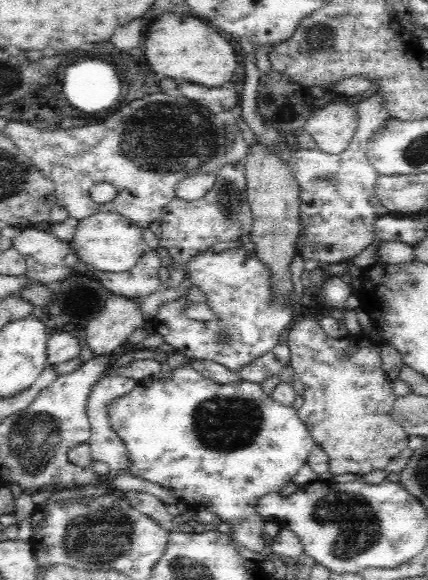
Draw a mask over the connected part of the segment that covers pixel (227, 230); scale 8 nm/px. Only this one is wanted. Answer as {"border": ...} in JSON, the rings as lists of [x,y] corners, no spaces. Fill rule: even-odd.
{"border":[[[225,164],[216,173],[218,182],[203,198],[184,201],[176,198],[166,206],[159,222],[162,233],[158,244],[168,251],[172,260],[187,270],[189,262],[200,253],[212,249],[217,242],[238,241],[240,236],[249,234],[253,224],[248,205],[245,164]]]}

